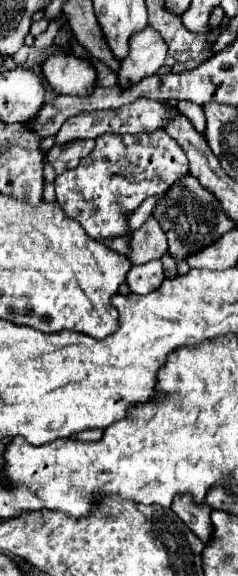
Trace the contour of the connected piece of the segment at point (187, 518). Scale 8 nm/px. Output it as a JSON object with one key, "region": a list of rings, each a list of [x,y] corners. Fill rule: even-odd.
{"region":[[[177,495],[173,499],[173,505],[171,505],[173,513],[177,517],[181,517],[181,521],[203,541],[211,541],[213,537],[213,523],[211,523],[211,507],[205,505],[205,503],[195,503],[193,497],[189,495]]]}

